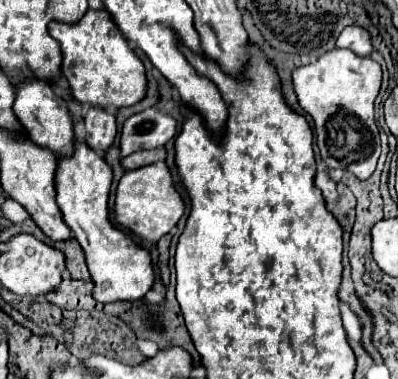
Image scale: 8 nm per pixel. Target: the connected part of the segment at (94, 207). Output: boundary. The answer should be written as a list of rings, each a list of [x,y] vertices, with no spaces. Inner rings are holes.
[[[75,141],[73,155],[57,157],[57,173],[55,173],[55,189],[57,189],[57,205],[63,213],[65,223],[81,243],[91,277],[95,281],[93,297],[101,303],[111,301],[137,301],[141,299],[153,285],[153,267],[149,251],[137,247],[123,231],[115,229],[109,221],[109,187],[111,187],[111,167],[105,159],[95,153],[85,141]],[[101,283],[107,283],[103,289]]]

